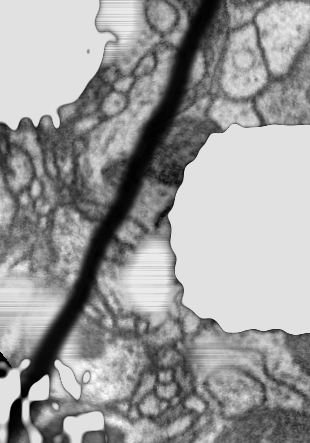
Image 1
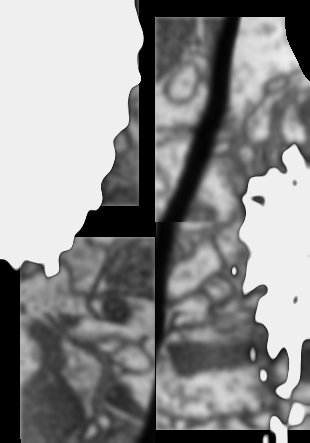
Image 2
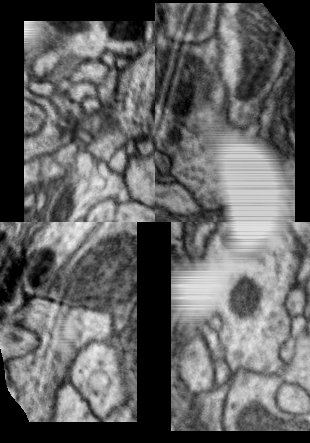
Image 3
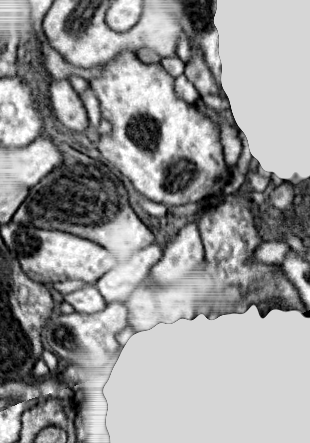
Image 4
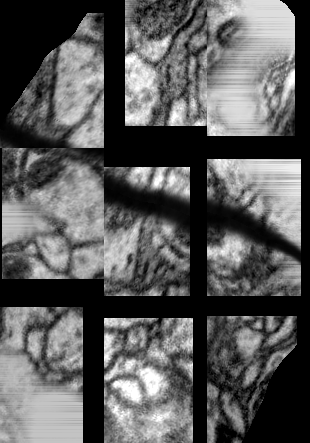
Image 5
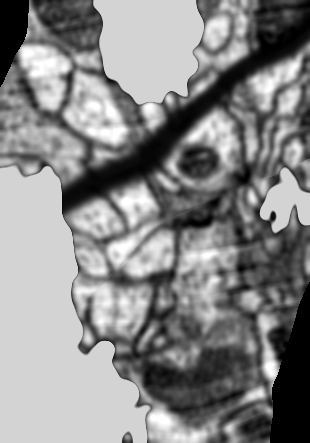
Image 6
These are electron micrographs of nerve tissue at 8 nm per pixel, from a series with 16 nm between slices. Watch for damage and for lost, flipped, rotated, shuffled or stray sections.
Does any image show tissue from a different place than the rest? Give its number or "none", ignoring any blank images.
none

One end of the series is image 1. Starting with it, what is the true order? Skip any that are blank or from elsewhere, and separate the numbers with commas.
1, 3, 6, 4, 2, 5

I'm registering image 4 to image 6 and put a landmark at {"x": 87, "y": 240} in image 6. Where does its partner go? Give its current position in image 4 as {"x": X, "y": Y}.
{"x": 80, "y": 283}

